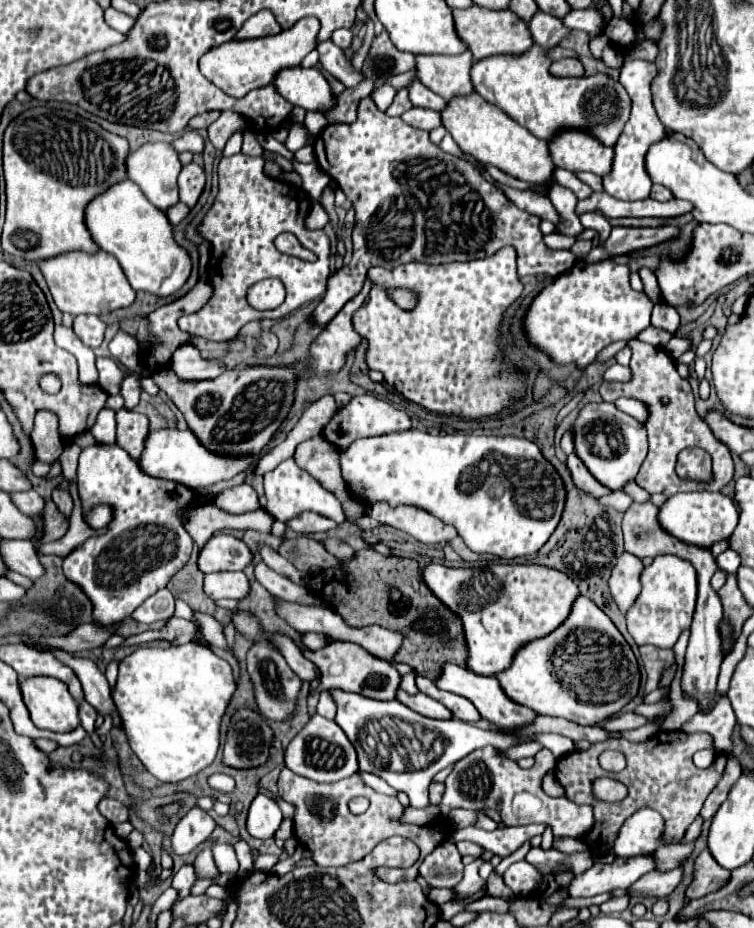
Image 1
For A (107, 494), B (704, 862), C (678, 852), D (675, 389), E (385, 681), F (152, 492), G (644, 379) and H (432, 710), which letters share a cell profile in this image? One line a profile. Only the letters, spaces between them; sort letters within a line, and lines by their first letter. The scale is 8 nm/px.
A F
B
C
D G
E
H

